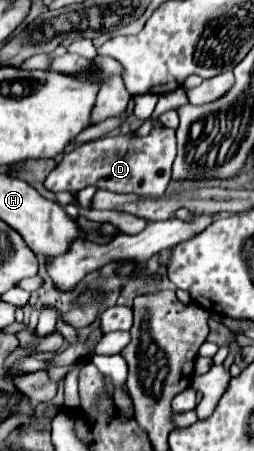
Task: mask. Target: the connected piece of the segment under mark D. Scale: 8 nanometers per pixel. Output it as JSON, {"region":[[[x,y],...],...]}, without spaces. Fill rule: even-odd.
{"region":[[[157,126],[149,136],[139,138],[131,134],[105,136],[95,142],[75,146],[63,156],[55,170],[45,178],[43,186],[49,192],[79,192],[85,186],[97,186],[111,192],[135,192],[143,196],[161,196],[171,180],[171,166],[175,160],[175,130]]]}

